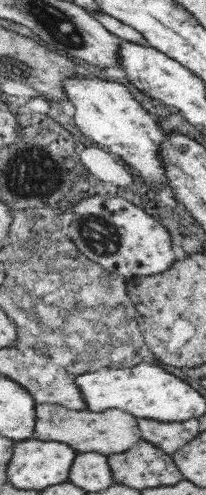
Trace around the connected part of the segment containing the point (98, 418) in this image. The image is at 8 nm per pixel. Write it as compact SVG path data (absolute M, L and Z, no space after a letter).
M39 403L34 410L36 410L34 431L36 439L68 443L72 449L80 453L86 453L86 451L96 451L102 455L122 453L140 439L138 421L126 411L104 411L104 413L96 413L88 409L68 411L66 407L60 407L54 403Z

